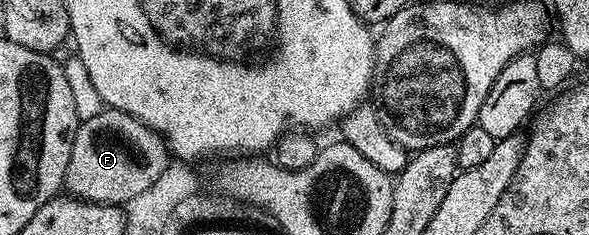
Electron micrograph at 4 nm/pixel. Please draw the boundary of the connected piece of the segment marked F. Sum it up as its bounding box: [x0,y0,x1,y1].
[64,107,169,206]

